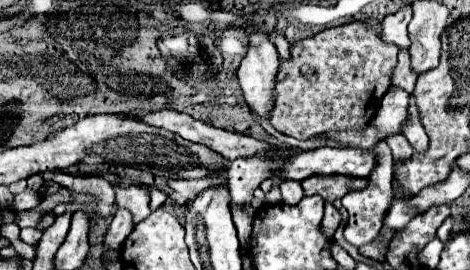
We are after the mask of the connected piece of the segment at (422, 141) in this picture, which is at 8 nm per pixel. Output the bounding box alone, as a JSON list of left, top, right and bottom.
[404,99,428,151]

